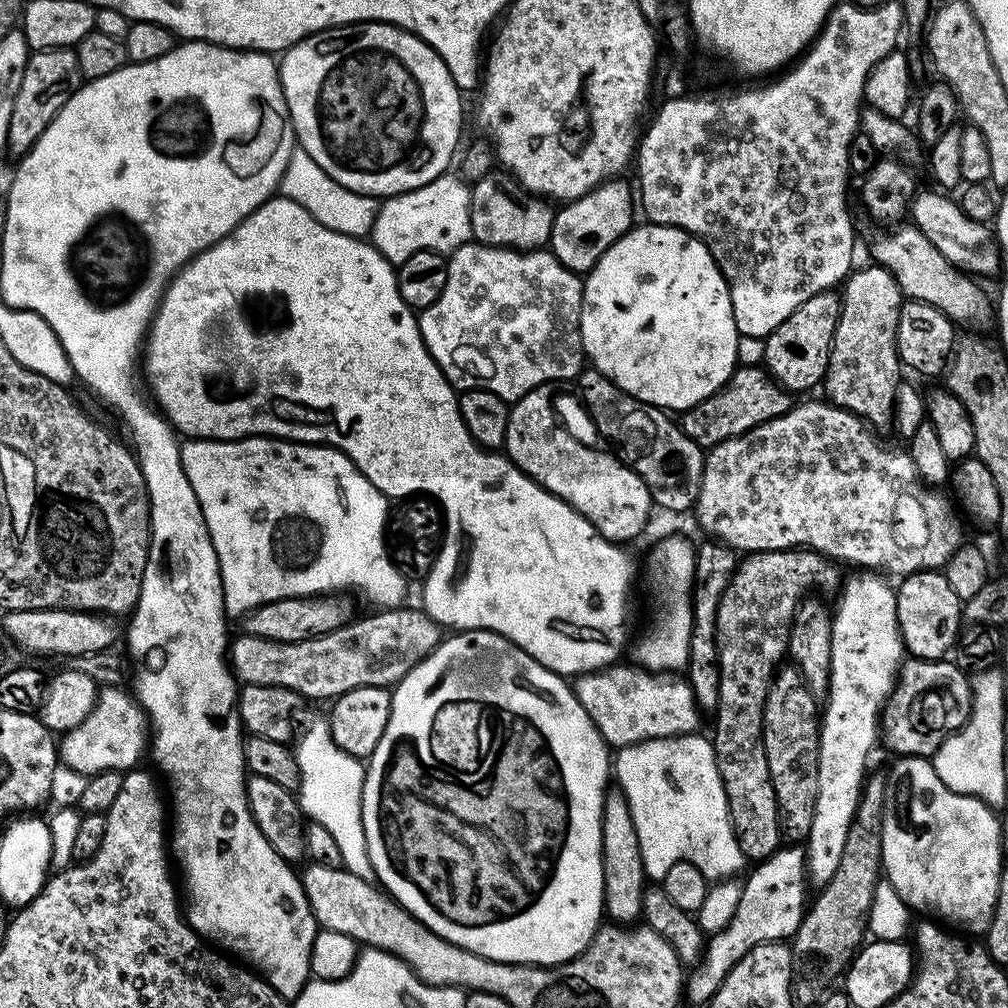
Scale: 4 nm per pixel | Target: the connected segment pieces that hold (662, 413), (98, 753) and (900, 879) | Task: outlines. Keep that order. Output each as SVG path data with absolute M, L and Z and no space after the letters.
M585 366L580 371L579 384L580 396L588 407L593 426L600 431L602 439L613 444L611 447L620 461L634 470L642 482L646 482L652 492L653 505L657 509L665 508L668 512L695 509L698 490L702 490L705 449L690 442L679 423L665 409L634 398L597 368Z
M103 685L97 691L96 704L92 712L77 728L63 733L58 744L58 756L61 761L76 772L91 778L97 773L117 770L130 770L137 767L140 756L145 755L148 746L148 723L139 703L128 693L120 690L117 685Z
M902 756L893 761L892 769L886 772L888 785L882 822L882 872L887 883L892 884L894 890L904 897L904 903L909 909L916 911L917 908L924 912L920 914L961 924L977 934L987 932L994 906L998 902L998 882L1002 867L1002 837L997 813L973 796L959 796L950 790L946 782L938 778L931 759Z

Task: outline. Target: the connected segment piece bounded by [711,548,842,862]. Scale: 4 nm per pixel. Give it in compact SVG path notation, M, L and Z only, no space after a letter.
M783 548L782 550L774 550L773 552L754 552L745 555L743 559L737 563L736 573L730 578L730 582L726 586L726 590L722 594L722 602L718 602L718 614L716 615L716 645L718 646L718 658L720 659L720 704L714 713L716 719L716 736L711 737L712 749L716 751L716 765L718 766L718 774L722 778L722 786L726 790L726 798L728 799L728 813L732 819L732 829L736 835L738 846L743 850L745 857L749 861L759 862L765 860L767 856L772 855L782 844L782 833L780 831L780 815L778 814L778 806L774 798L774 786L770 782L770 766L766 766L766 750L764 749L764 703L766 702L766 694L768 687L772 685L772 677L777 671L780 659L785 659L788 650L788 635L790 634L790 626L792 619L796 613L796 605L799 601L805 599L806 594L811 588L817 588L820 592L832 592L841 587L842 577L835 563L820 553L809 550L808 548Z

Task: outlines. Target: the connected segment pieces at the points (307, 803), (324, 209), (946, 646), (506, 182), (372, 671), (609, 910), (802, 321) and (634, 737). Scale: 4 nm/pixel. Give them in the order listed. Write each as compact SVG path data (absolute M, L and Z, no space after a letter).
M327 719L312 720L294 744L294 755L300 768L298 799L300 810L309 821L326 826L345 854L367 853L366 834L362 826L362 790L365 765L357 757L343 752L330 734Z
M303 150L293 151L284 177L280 179L278 192L288 200L298 202L298 206L305 208L314 219L330 230L361 238L367 237L372 231L378 209L377 201L334 182L334 178L330 178L330 174L326 174L326 170L322 170L322 166L318 166L318 162L314 162L314 158L310 158L310 154Z
M940 570L905 576L895 589L900 637L909 657L917 660L943 660L955 649L962 631L962 601Z
M492 170L488 176L471 185L471 239L477 244L489 244L492 248L543 249L551 238L553 205L547 199L526 194L511 175L500 172Z
M419 607L373 611L373 616L353 618L338 630L302 642L274 642L261 636L240 634L230 644L232 675L241 685L289 688L301 698L331 701L362 686L391 689L419 660L425 660L442 639L442 629Z
M619 790L609 791L604 798L602 878L604 879L604 911L607 919L621 926L639 921L646 889L642 846L638 846L638 830L634 830L634 822L628 809L628 799Z
M835 291L819 292L814 298L806 298L782 326L778 326L768 336L763 337L763 367L768 369L769 376L782 388L793 394L804 392L821 383L824 371L828 369L830 346L834 330L840 317L840 296Z
M617 662L599 672L586 672L575 677L574 691L580 699L580 705L600 731L600 737L605 744L619 750L637 744L643 740L657 740L660 737L683 736L695 733L699 728L698 722L702 719L699 705L693 694L691 685L679 675L655 673L649 669L633 666L631 663Z

